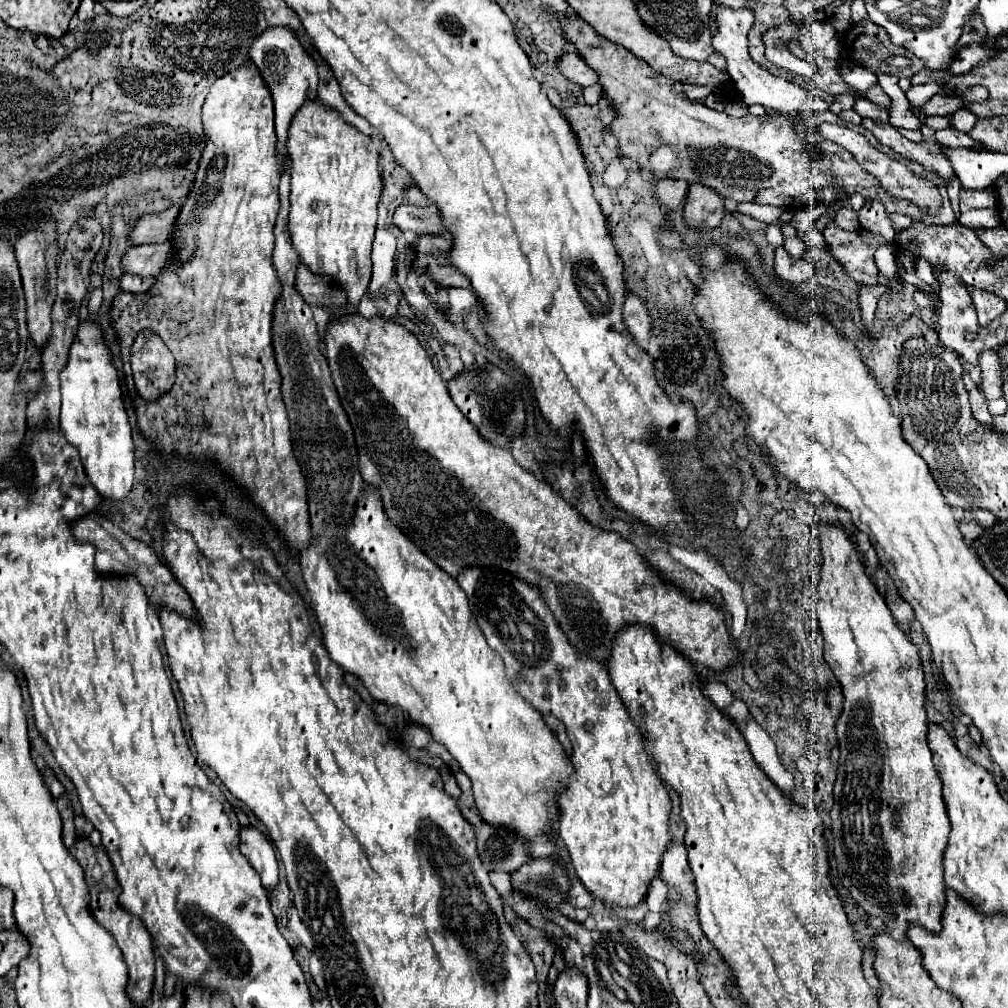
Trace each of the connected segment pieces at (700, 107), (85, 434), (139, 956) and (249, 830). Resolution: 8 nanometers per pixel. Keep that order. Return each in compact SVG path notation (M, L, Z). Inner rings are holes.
M569 17L569 25L563 27L563 31L577 47L579 55L585 57L589 67L599 73L605 97L611 99L617 109L617 119L611 123L611 131L619 139L623 157L633 159L643 169L649 169L649 157L653 151L667 145L677 155L675 169L667 171L669 177L703 183L739 203L765 203L791 211L809 205L811 201L835 201L835 191L831 191L827 171L843 183L843 191L853 191L851 179L865 177L863 169L853 159L843 161L835 153L823 155L823 163L807 159L807 147L803 147L803 139L791 131L791 123L787 123L785 115L773 113L773 117L769 115L767 119L745 115L741 119L713 111L705 103L691 101L683 93L679 81L655 73L625 47L597 35L583 19Z
M79 321L77 335L75 335L75 341L71 343L71 351L67 357L67 365L61 369L59 379L61 379L61 395L63 395L63 399L61 399L61 429L63 429L65 439L79 449L87 477L97 487L97 491L105 499L113 499L113 501L125 499L125 495L129 495L131 485L133 485L135 445L131 439L131 425L129 425L127 409L123 403L117 367L115 367L109 347L105 345L103 331L95 321Z
M81 837L75 841L75 845L69 849L71 855L79 861L79 865L83 867L83 873L85 873L85 879L87 879L87 885L89 885L89 893L91 893L91 913L95 915L95 919L115 937L119 949L123 951L123 957L125 957L125 963L129 965L129 985L127 985L127 995L133 999L133 1005L137 1007L143 1007L149 1003L151 999L151 989L153 989L153 971L155 971L155 949L153 949L153 941L151 941L151 935L149 931L145 929L143 921L125 911L121 905L119 905L119 891L121 891L121 885L115 877L115 871L113 871L113 863L105 851L103 845L91 845L89 837Z
M239 827L239 851L249 859L253 869L259 873L265 889L271 889L279 883L275 851L257 827Z

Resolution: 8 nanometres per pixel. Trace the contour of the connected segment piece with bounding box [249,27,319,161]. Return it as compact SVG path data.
M291 27L265 29L251 43L249 57L261 71L261 75L273 95L273 101L275 101L275 129L277 129L277 139L279 139L279 159L283 161L285 153L287 153L285 141L287 141L287 129L289 129L291 117L303 105L303 101L317 97L317 83L319 83L317 63L313 61L309 51L301 45L301 41L297 39L297 35Z

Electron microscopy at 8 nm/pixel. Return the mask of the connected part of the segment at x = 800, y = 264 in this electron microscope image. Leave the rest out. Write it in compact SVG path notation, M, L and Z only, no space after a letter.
M783 247L775 249L775 273L793 283L793 285L803 285L803 283L811 283L815 281L815 265L805 261L805 259L795 259L791 257Z

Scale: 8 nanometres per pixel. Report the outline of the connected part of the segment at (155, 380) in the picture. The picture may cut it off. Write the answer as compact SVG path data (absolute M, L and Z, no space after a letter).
M151 331L137 335L131 353L131 369L137 391L147 401L165 395L175 383L175 359L159 335Z

